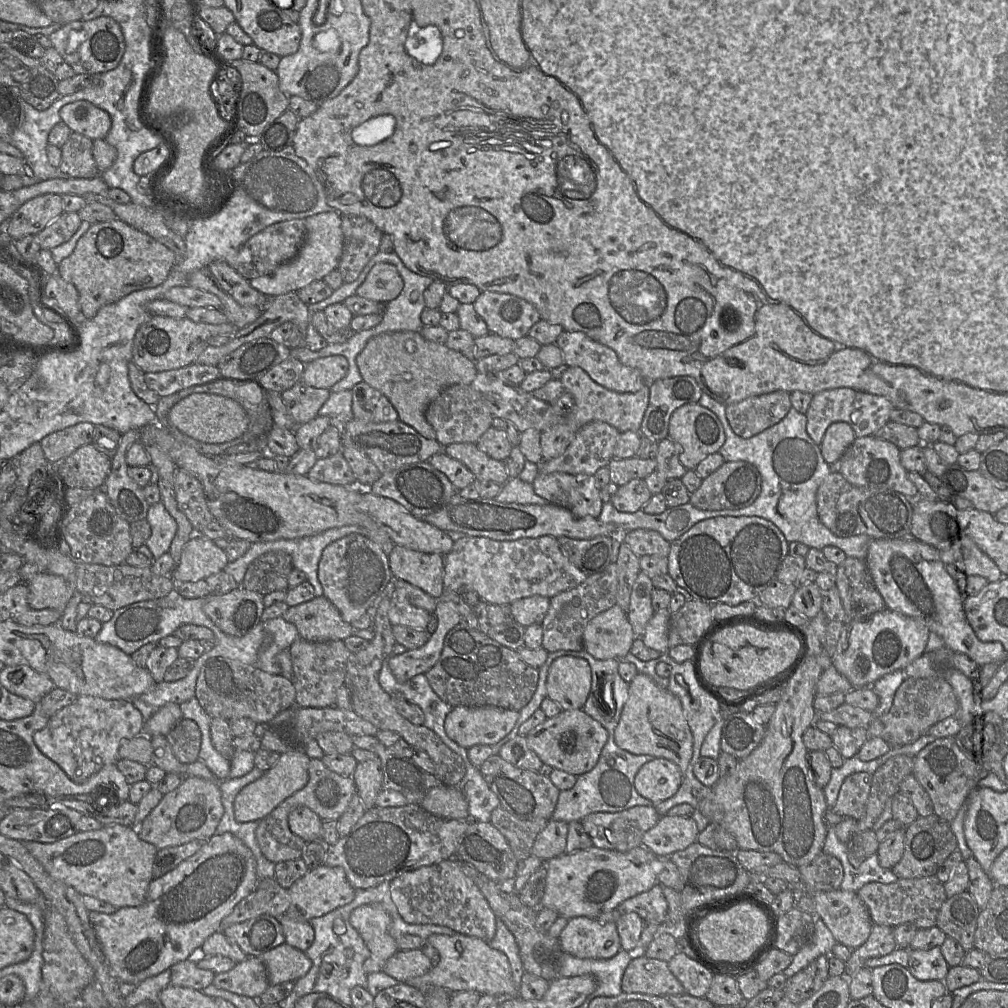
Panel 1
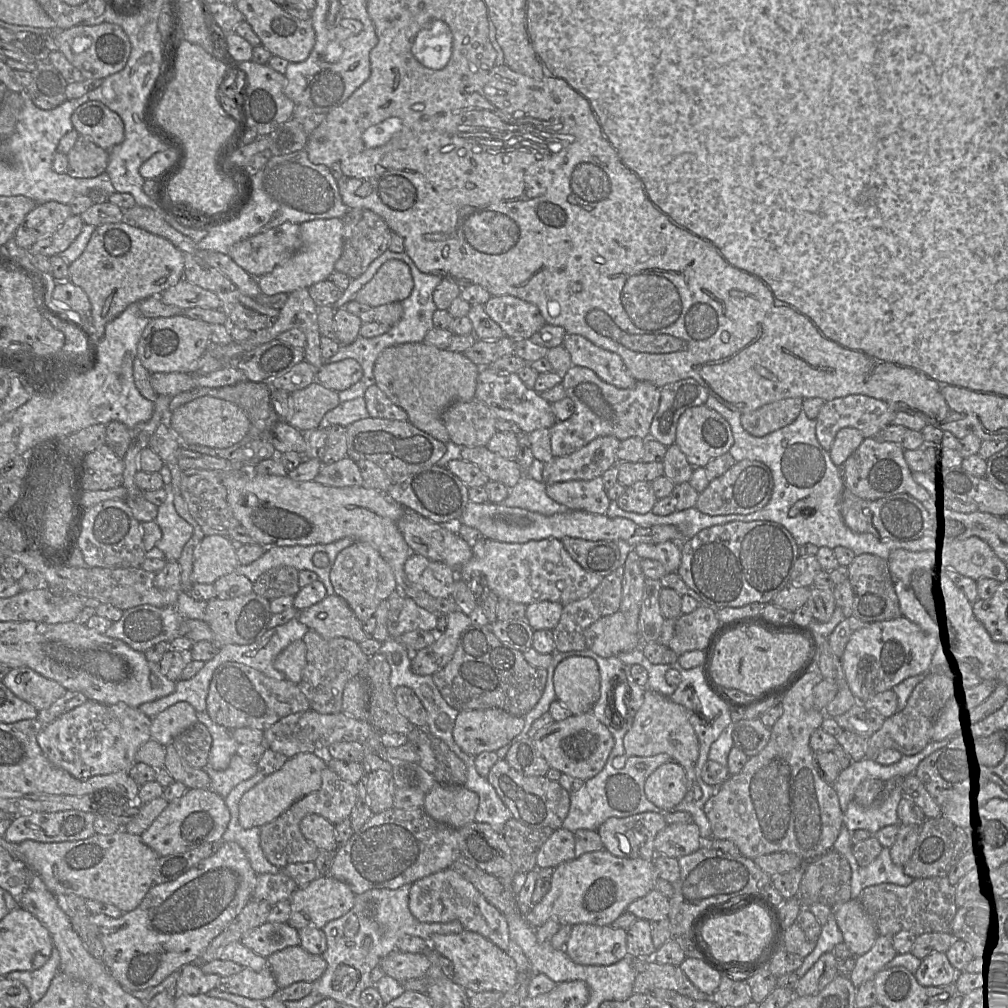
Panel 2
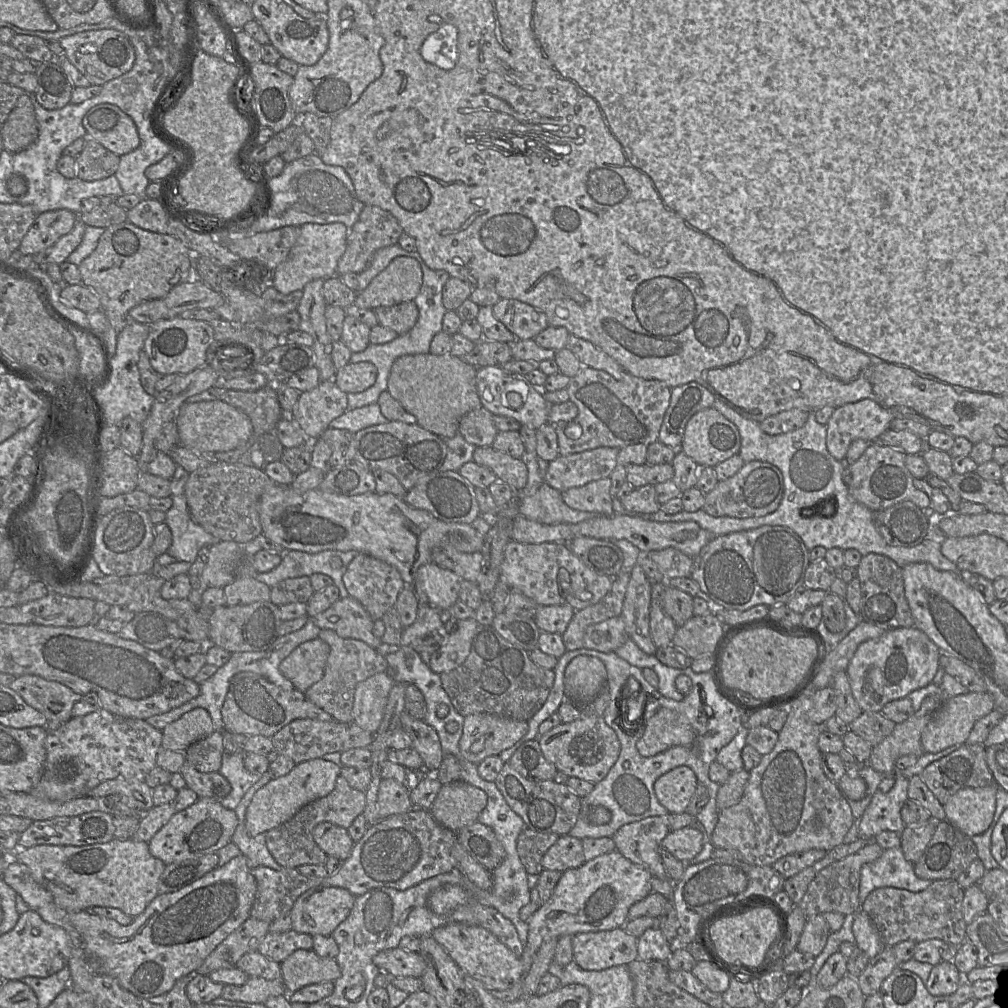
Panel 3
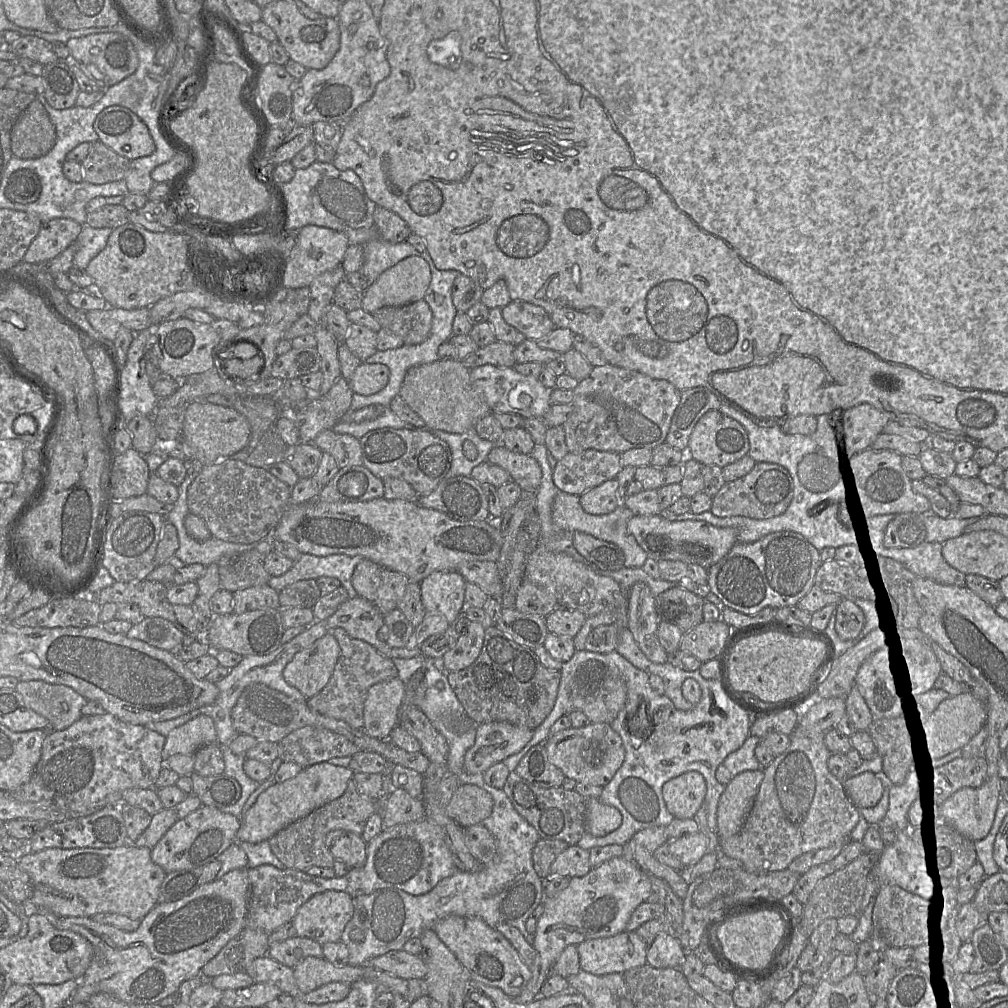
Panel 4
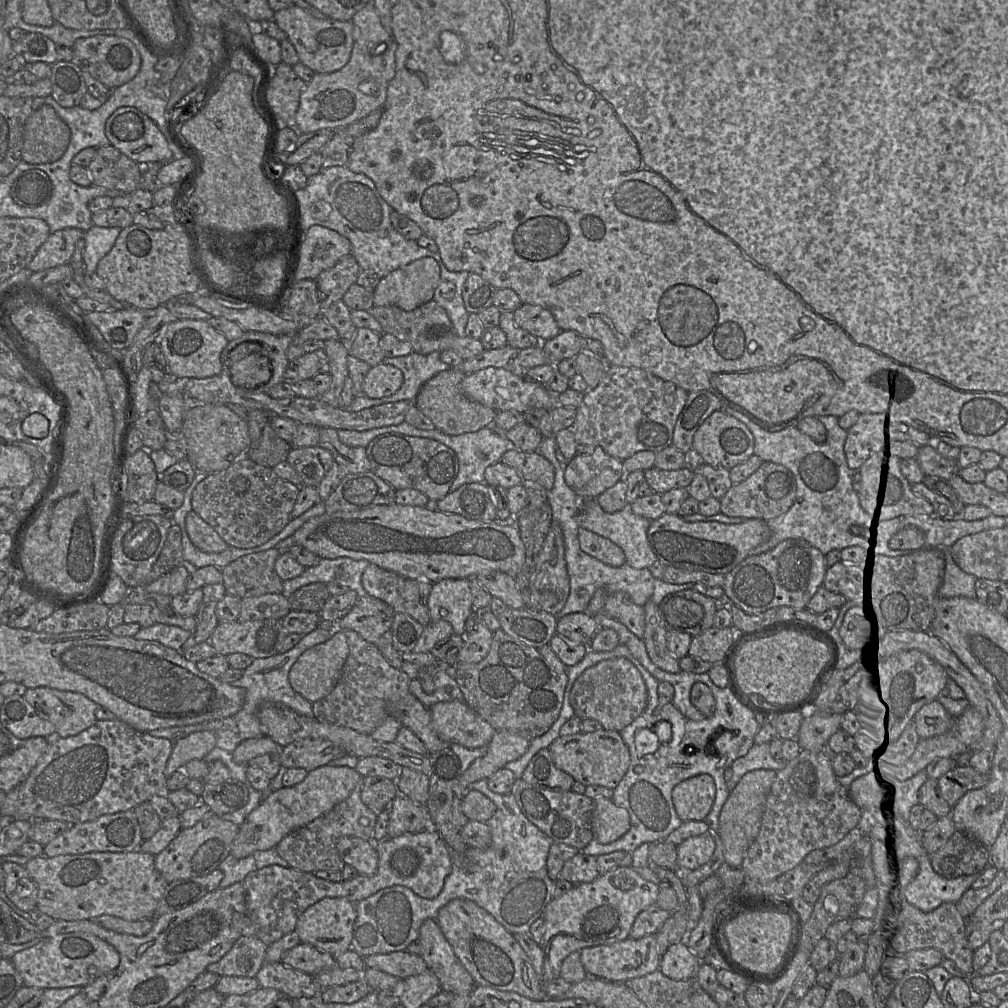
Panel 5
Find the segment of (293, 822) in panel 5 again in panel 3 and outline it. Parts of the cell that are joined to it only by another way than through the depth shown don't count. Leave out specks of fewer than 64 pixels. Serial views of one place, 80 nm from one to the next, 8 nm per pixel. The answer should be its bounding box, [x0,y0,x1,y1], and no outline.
[244,758,341,836]

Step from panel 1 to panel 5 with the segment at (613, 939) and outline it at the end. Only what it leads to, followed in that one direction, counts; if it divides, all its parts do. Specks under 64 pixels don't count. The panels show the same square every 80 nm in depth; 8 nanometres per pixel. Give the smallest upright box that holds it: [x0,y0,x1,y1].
[580,935,662,983]

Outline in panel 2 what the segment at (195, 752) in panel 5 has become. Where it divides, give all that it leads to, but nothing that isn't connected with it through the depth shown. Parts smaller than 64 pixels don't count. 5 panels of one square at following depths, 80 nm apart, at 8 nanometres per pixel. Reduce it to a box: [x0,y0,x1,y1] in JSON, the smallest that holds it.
[151,702,198,746]

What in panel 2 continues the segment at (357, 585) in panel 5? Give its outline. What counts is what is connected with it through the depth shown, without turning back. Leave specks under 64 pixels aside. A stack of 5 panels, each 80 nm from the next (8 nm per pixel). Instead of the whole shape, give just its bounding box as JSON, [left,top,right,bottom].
[235,537,353,595]

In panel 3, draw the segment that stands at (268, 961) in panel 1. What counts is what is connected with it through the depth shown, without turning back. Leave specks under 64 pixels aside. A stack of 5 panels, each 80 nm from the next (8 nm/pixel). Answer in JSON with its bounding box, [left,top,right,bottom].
[280,949,341,993]

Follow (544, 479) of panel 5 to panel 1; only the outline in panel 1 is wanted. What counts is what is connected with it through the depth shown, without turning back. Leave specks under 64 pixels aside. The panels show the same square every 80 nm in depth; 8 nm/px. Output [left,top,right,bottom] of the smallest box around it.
[442,444,510,485]

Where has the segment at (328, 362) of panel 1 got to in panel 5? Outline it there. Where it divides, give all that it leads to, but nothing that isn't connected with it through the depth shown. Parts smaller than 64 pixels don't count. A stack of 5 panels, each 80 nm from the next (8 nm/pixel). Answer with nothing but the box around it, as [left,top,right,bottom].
[363,366,403,399]

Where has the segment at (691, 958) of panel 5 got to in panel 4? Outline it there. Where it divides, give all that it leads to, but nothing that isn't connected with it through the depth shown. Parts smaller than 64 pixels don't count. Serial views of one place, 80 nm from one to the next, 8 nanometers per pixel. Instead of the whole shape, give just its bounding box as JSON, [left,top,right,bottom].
[646,933,686,968]

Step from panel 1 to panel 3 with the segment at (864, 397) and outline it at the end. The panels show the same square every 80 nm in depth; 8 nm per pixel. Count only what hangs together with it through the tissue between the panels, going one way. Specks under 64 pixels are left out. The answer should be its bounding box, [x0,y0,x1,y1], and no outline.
[826,398,893,462]

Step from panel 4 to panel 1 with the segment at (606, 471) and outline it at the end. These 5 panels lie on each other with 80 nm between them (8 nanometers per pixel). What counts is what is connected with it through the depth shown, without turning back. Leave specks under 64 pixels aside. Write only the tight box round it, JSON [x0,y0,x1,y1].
[539,421,620,476]

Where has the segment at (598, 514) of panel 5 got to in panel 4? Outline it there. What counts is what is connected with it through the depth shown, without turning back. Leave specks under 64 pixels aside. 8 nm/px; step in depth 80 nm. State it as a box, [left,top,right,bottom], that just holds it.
[552,492,649,568]

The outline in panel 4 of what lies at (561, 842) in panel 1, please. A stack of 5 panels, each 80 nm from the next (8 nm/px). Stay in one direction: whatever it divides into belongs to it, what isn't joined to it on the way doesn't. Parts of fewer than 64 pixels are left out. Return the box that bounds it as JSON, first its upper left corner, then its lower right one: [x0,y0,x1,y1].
[550,845,592,878]

